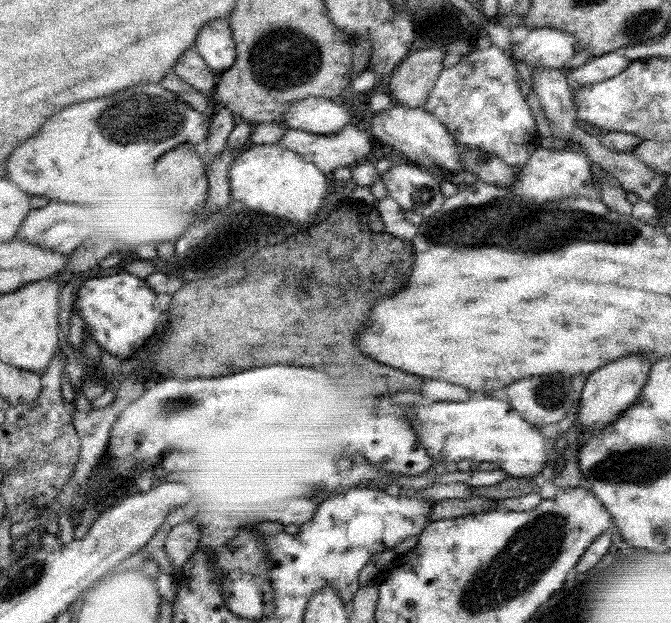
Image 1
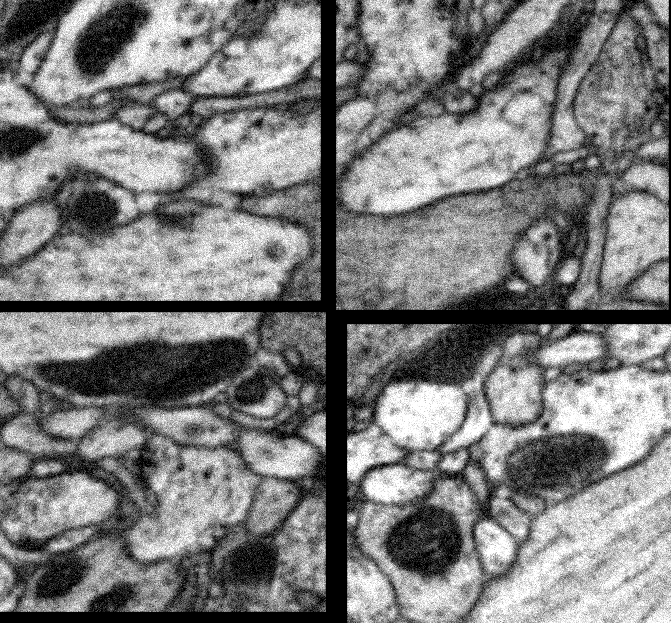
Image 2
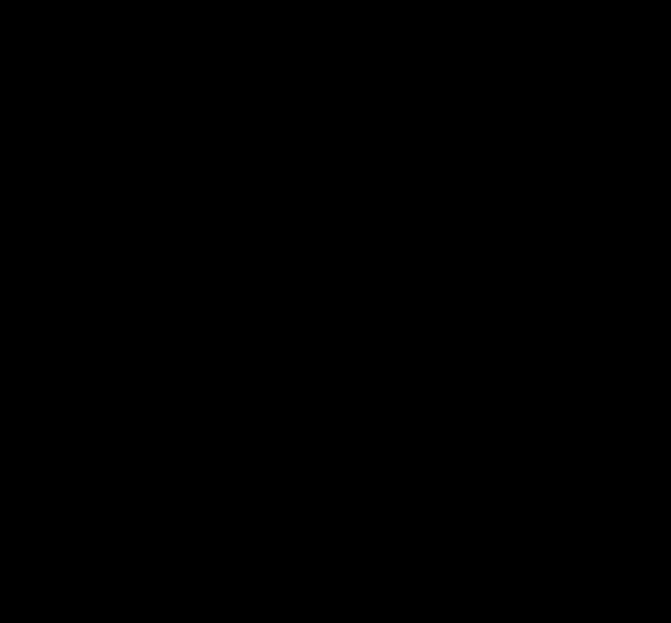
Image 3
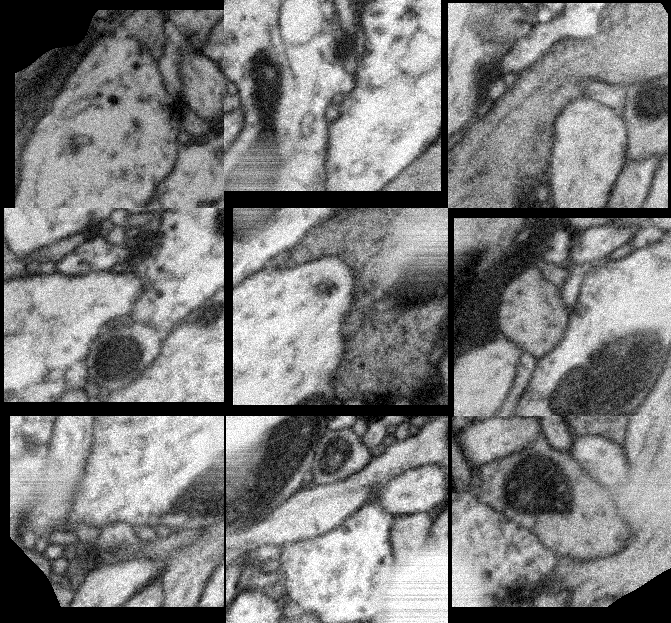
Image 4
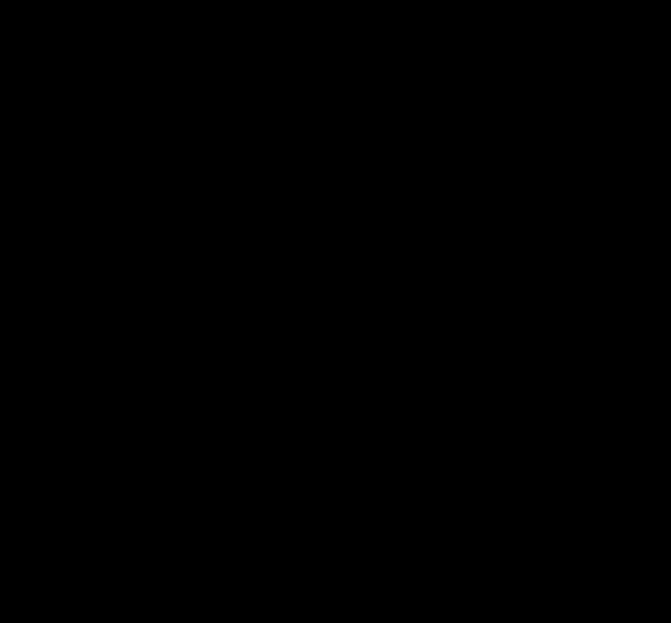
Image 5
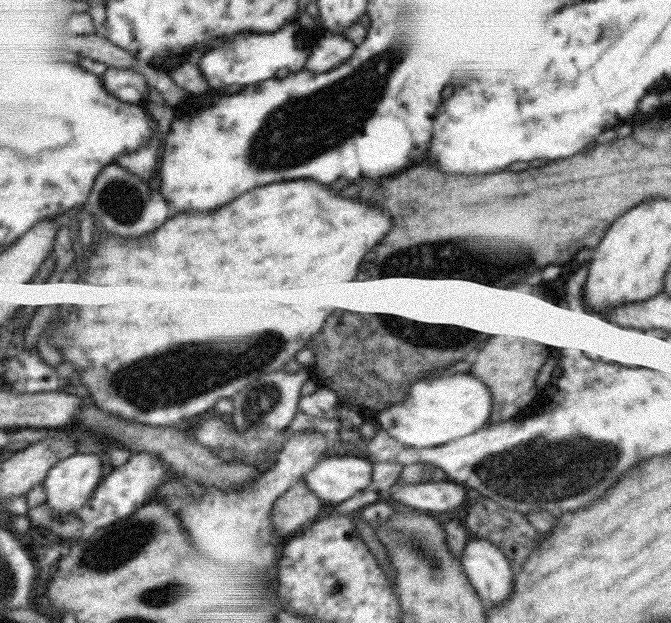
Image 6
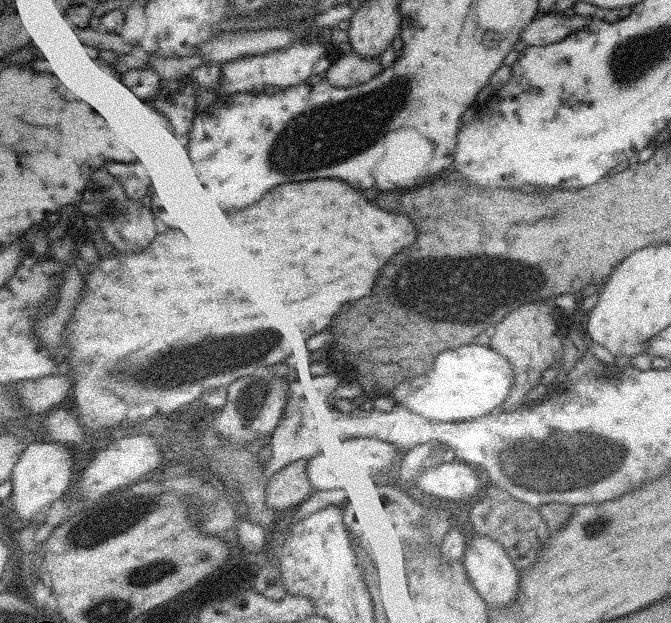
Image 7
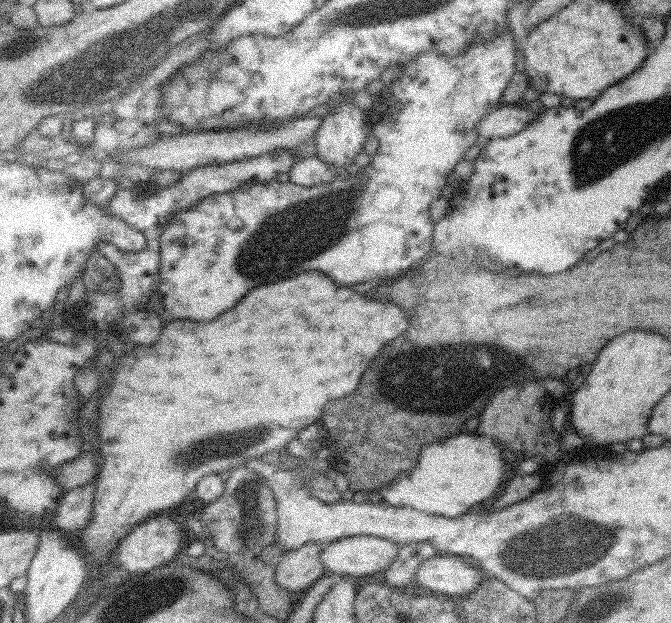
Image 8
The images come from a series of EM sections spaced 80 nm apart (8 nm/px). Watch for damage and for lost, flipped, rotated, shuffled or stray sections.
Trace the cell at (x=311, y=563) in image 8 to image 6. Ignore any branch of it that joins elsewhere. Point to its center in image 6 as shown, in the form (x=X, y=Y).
(x=290, y=515)

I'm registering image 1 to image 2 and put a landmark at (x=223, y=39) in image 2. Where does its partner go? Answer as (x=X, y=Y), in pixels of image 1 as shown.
(x=405, y=548)

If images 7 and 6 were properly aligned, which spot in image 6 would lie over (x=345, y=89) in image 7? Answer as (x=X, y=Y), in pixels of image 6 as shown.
(x=318, y=77)

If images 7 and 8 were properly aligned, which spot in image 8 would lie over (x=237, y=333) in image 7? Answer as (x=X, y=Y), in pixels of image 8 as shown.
(x=237, y=423)

